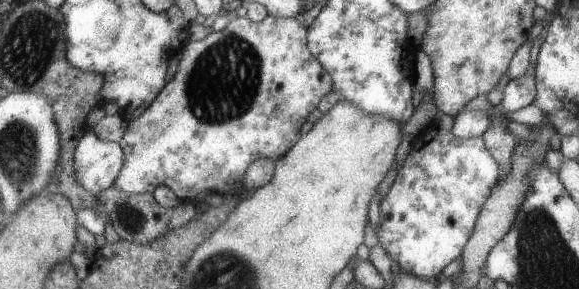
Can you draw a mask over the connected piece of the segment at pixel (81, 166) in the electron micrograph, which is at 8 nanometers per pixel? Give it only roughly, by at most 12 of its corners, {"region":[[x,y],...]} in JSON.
{"region":[[90,129],[76,148],[75,177],[98,195],[124,161],[119,143]]}

